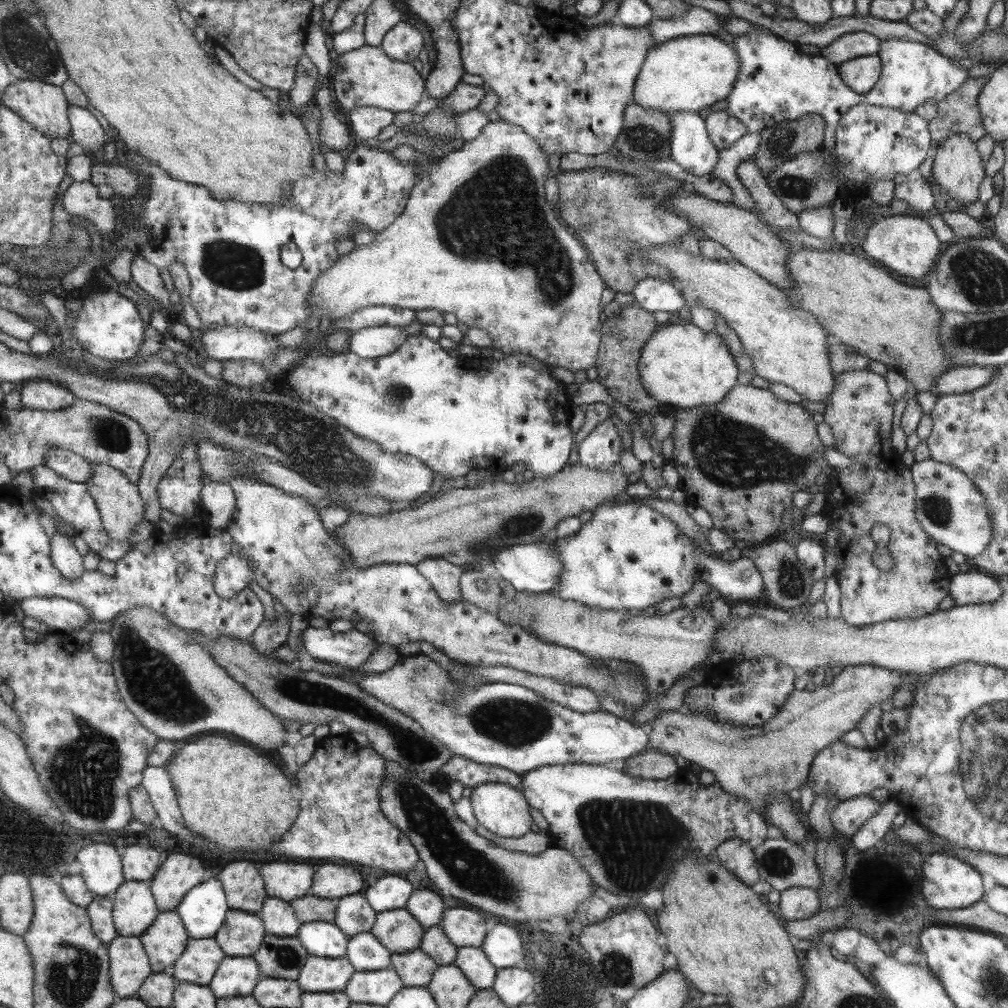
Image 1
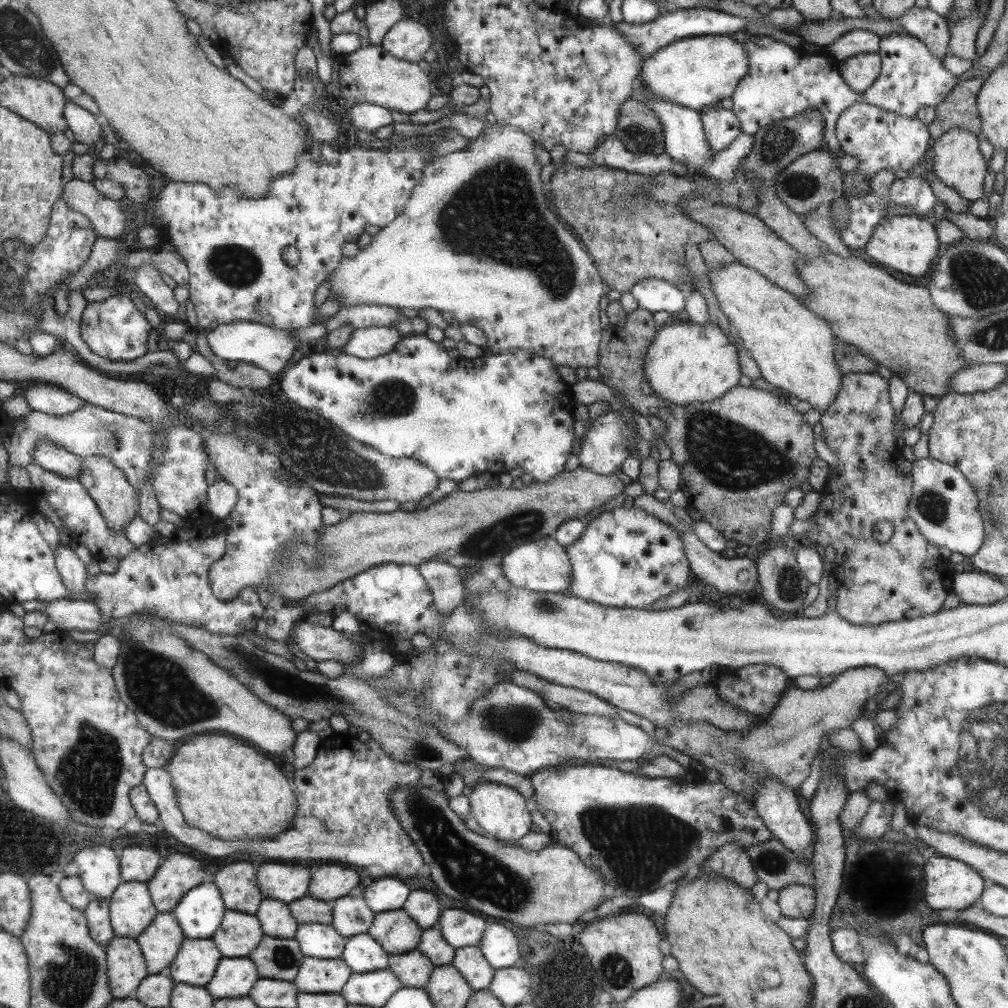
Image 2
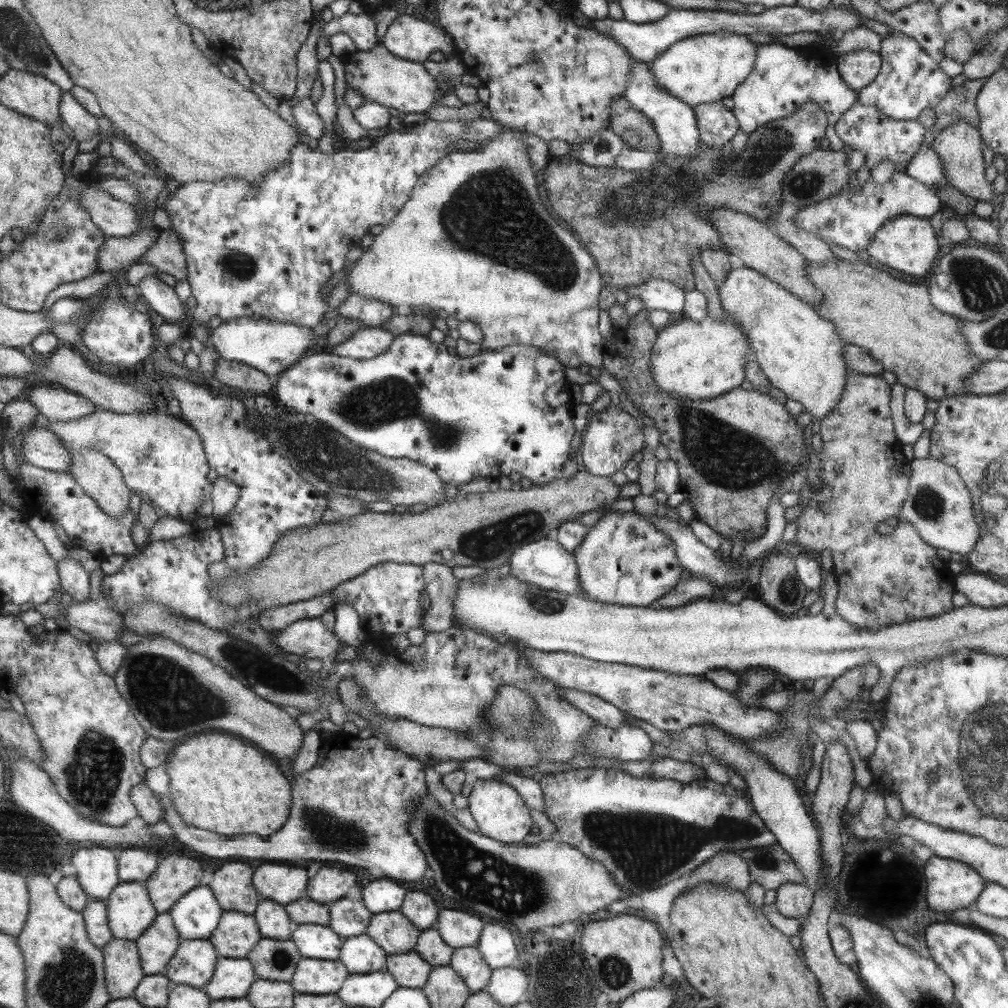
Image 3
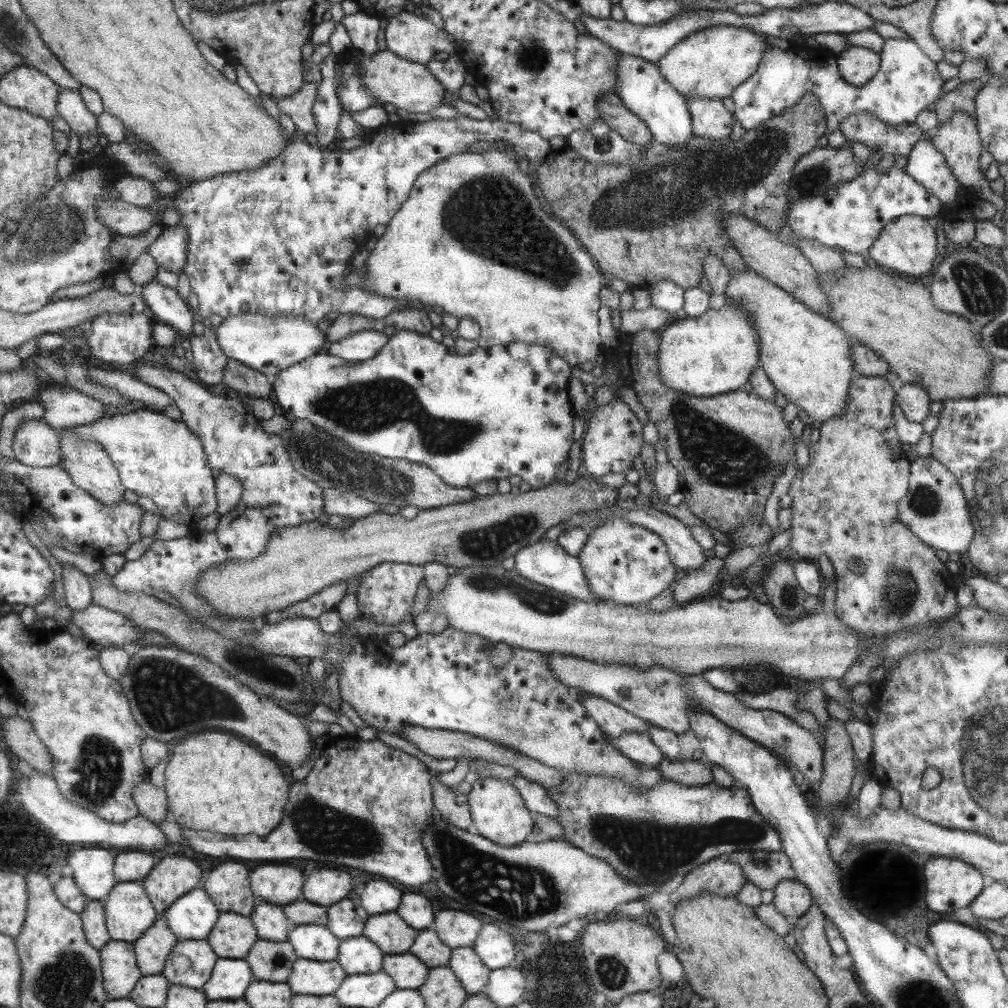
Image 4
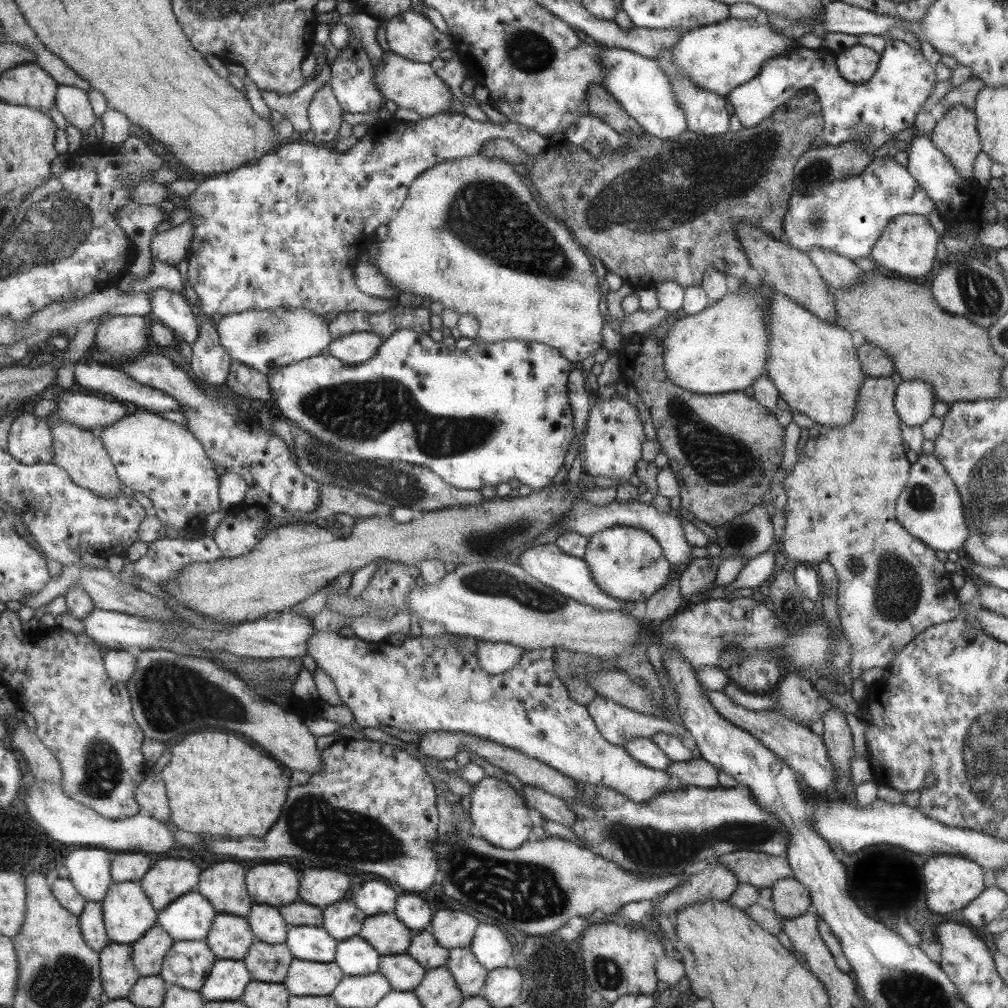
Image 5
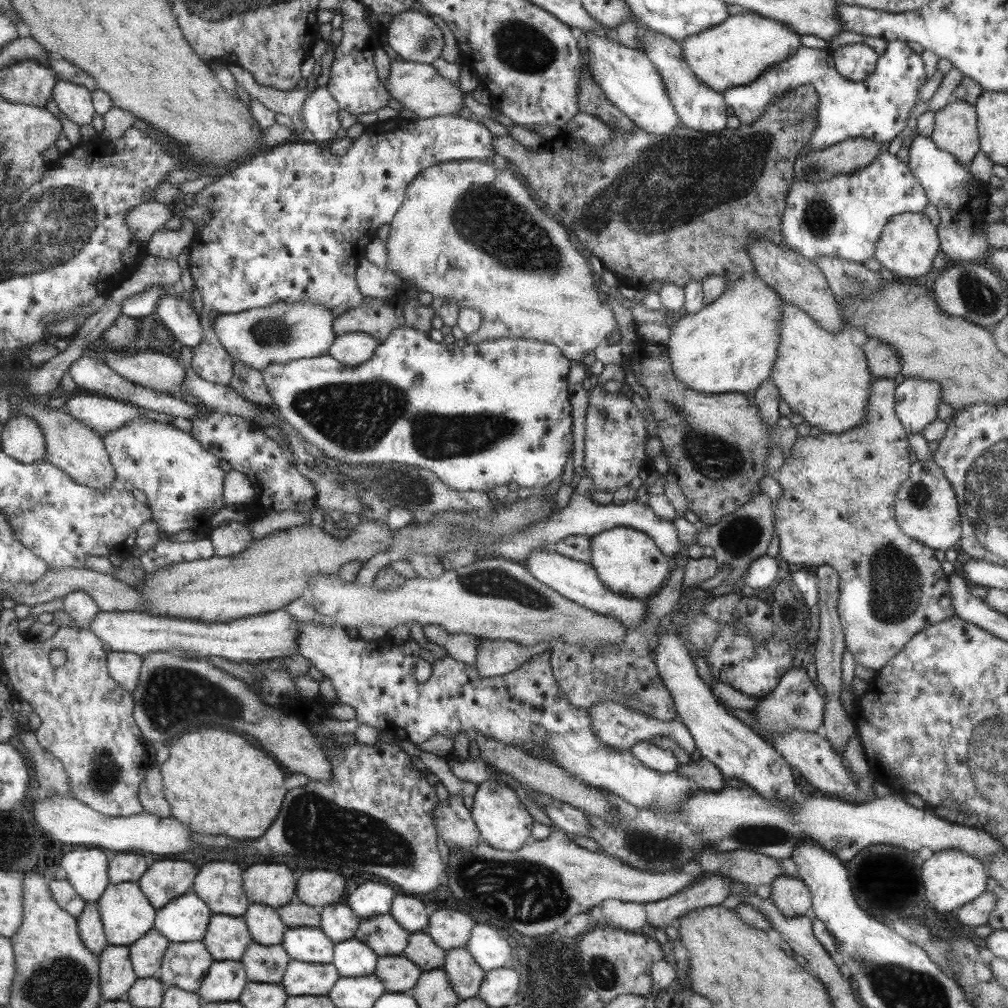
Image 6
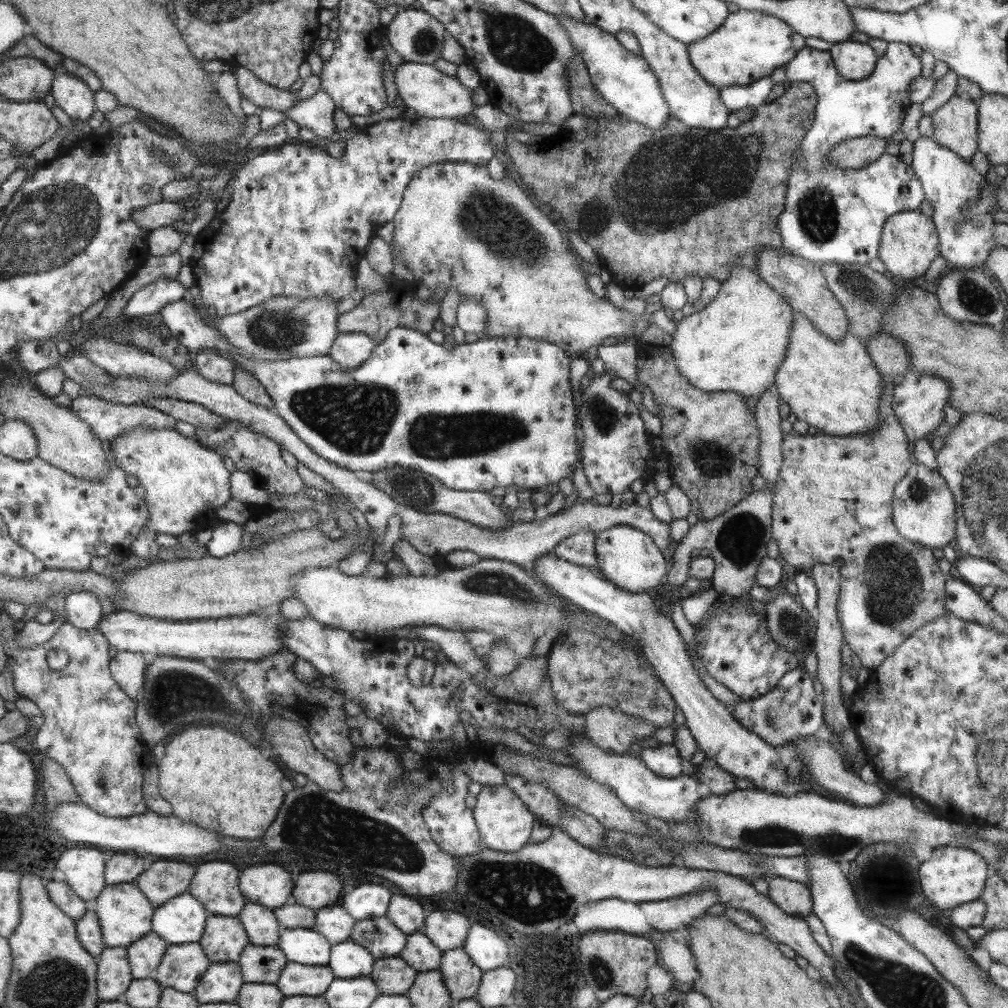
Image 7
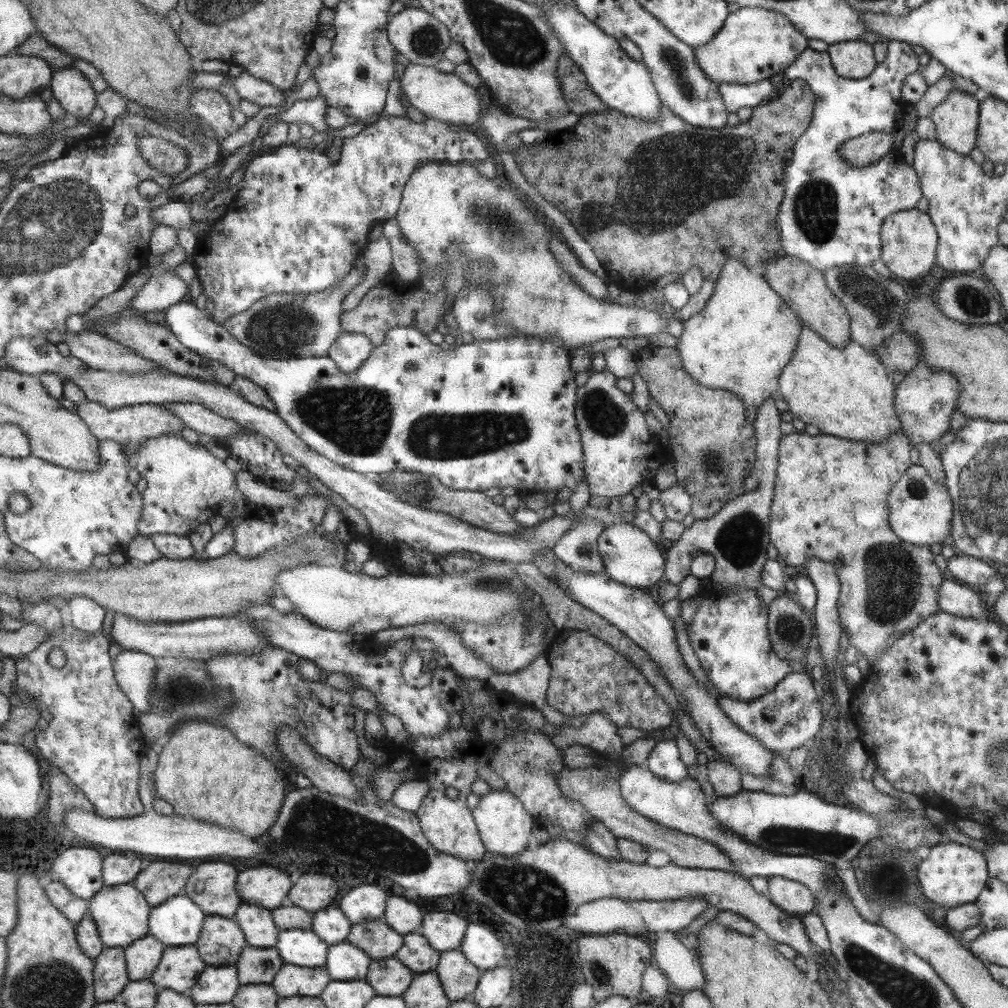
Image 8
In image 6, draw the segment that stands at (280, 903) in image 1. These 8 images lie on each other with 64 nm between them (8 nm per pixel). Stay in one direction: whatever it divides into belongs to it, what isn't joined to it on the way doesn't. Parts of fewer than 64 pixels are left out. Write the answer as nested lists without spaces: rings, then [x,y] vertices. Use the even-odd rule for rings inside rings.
[[[254,903],[242,917],[258,944],[272,946],[284,941],[287,927],[274,907]]]

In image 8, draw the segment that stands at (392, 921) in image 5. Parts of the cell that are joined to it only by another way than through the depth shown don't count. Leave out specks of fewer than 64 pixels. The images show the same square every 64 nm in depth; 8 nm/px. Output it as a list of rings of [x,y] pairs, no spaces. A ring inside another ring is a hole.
[[[385,919],[364,921],[352,925],[347,942],[360,947],[372,960],[394,957],[400,952],[405,938]]]

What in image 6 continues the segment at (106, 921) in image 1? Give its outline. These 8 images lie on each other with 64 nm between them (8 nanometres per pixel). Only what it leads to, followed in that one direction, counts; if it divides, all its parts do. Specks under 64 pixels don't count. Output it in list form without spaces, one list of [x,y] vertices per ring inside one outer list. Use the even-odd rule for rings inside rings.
[[[88,905],[79,920],[82,938],[85,939],[90,950],[93,950],[96,955],[101,956],[111,943],[106,932],[100,906]]]

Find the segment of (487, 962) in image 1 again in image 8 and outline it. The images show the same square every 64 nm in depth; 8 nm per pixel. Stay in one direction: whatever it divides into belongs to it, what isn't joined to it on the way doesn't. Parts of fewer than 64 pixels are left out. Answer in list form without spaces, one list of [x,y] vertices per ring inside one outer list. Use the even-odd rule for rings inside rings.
[[[459,949],[441,952],[434,972],[440,976],[452,1001],[469,999],[476,992],[482,973]]]

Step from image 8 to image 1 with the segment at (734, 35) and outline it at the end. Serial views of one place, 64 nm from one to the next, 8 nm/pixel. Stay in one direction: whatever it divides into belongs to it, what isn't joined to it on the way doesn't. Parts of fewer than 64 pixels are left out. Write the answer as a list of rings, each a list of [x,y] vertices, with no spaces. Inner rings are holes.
[[[690,35],[672,38],[650,48],[640,76],[637,77],[633,102],[644,109],[668,113],[698,113],[704,106],[724,100],[733,92],[741,62],[734,46],[714,35]]]

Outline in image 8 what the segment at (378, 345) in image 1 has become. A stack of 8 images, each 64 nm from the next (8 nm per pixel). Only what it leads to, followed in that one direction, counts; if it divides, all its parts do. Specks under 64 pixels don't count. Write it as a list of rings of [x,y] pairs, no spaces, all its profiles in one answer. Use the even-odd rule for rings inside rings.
[[[343,332],[327,357],[333,359],[342,371],[356,373],[375,348],[367,335]]]

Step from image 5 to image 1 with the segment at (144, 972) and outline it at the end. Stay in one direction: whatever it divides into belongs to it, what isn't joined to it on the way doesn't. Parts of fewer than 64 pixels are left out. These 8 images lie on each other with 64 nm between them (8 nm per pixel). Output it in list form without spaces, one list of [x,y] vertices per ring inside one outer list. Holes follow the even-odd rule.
[[[177,911],[161,912],[154,924],[139,936],[154,973],[170,971],[192,939]]]

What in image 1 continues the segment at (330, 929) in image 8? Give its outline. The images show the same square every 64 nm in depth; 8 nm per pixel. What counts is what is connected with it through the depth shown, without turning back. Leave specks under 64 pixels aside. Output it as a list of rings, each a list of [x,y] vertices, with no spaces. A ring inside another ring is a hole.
[[[363,893],[339,899],[336,923],[350,938],[370,931],[376,922],[377,912],[368,904]]]

